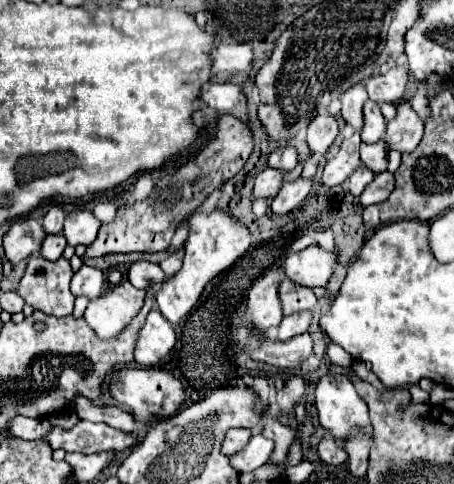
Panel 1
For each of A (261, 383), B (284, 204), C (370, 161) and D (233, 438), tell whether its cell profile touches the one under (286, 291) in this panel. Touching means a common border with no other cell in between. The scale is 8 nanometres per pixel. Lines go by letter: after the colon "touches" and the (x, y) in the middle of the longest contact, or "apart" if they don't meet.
A: apart
B: apart
C: apart
D: apart

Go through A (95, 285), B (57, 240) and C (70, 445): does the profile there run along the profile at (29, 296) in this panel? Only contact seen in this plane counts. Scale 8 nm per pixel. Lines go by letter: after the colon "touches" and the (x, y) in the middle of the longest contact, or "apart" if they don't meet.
A: touches (69, 286)
B: touches (49, 259)
C: apart

